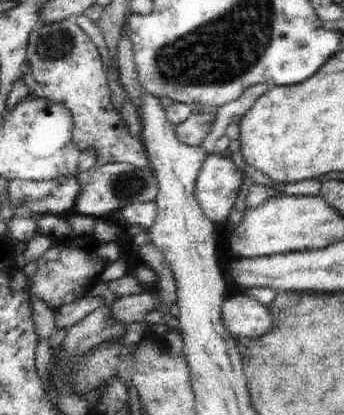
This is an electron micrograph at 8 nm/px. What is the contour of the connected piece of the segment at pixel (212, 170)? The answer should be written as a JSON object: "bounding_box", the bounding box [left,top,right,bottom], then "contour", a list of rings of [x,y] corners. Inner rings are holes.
{"bounding_box":[194,152,242,223],"contour":[[[214,152],[204,159],[195,182],[194,196],[213,223],[227,220],[242,179],[242,171],[230,156]]]}

